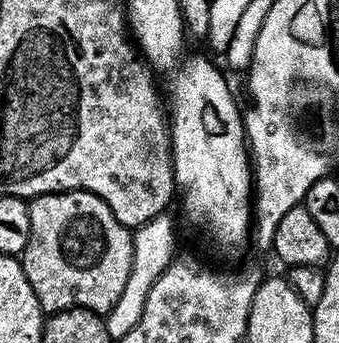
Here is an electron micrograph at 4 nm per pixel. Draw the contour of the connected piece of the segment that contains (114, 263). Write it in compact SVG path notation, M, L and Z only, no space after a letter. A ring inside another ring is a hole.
M83 189L34 197L28 202L28 211L29 241L19 260L44 314L52 315L72 307L83 307L98 315L105 315L116 305L128 283L129 271L132 270L132 230L118 223L103 199Z

